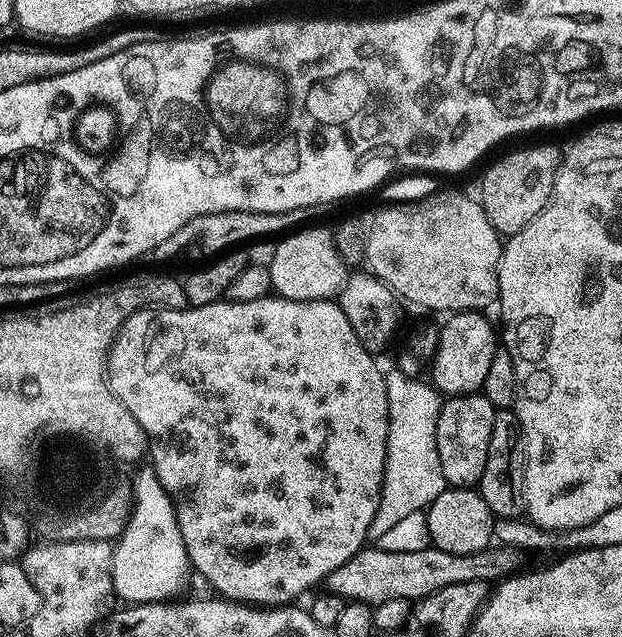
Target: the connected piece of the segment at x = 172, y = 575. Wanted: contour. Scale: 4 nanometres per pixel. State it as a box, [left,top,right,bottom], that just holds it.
[112,465,192,604]

